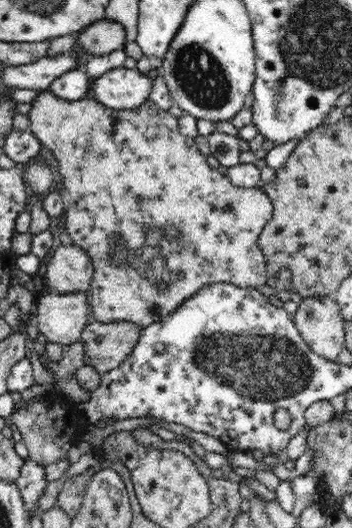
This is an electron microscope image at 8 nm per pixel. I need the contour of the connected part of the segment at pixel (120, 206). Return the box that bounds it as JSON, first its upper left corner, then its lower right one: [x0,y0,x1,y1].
[29,91,273,327]

